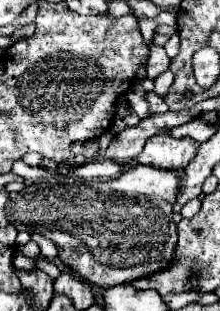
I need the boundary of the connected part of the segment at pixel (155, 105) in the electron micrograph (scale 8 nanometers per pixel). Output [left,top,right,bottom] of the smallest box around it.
[144,91,166,113]

